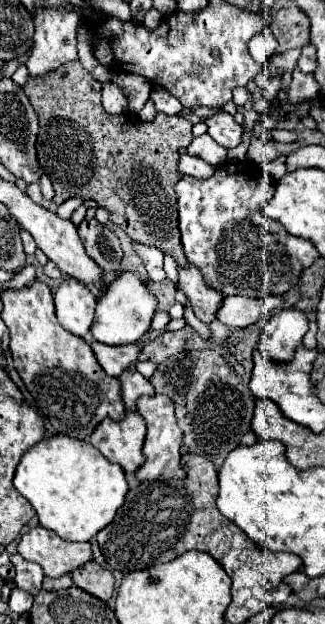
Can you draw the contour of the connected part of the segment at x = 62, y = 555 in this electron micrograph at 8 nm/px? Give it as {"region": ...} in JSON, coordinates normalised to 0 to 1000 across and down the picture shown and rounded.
{"region":[[[129,843],[98,846],[62,862],[55,885],[68,894],[123,904],[135,920],[154,926],[215,920],[240,907],[283,897],[277,869],[203,869]]]}

